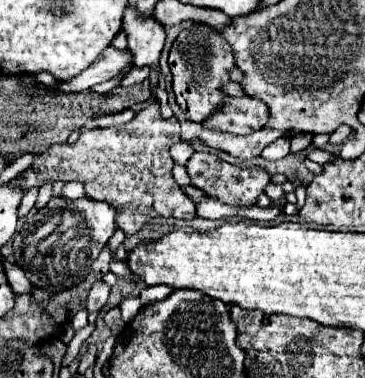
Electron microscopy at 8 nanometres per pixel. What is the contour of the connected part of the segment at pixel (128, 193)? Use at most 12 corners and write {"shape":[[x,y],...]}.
{"shape":[[180,121],[128,123],[52,145],[18,179],[80,181],[130,235],[196,217],[172,177]]}

